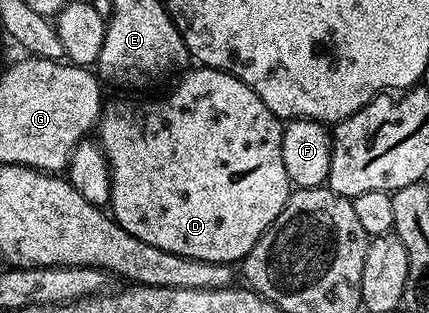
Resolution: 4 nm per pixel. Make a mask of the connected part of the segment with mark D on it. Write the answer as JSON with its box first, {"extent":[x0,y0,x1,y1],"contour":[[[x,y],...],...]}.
{"extent":[98,65,294,264],"contour":[[[197,65],[195,69],[181,73],[180,83],[161,102],[131,102],[128,98],[120,98],[109,106],[107,103],[101,109],[98,141],[108,158],[108,167],[112,173],[110,214],[130,236],[146,244],[154,244],[154,248],[162,248],[162,252],[174,252],[174,256],[186,256],[190,260],[240,264],[250,252],[250,248],[254,248],[254,244],[258,244],[258,240],[267,232],[270,224],[278,220],[278,212],[286,208],[288,197],[294,189],[291,180],[286,176],[286,164],[282,164],[284,126],[281,119],[276,118],[274,112],[266,108],[266,104],[262,104],[258,92],[242,84],[242,80],[224,70],[215,70],[209,66]]]}

